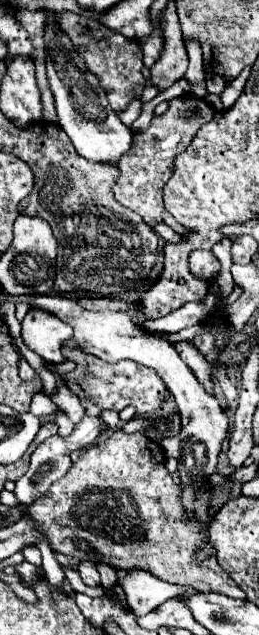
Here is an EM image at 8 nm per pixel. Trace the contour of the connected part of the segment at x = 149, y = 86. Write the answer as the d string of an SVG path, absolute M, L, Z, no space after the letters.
M143 69L143 77L145 77L145 91L141 93L141 99L143 101L151 101L159 95L159 89L151 83L151 75L149 75L149 69Z

